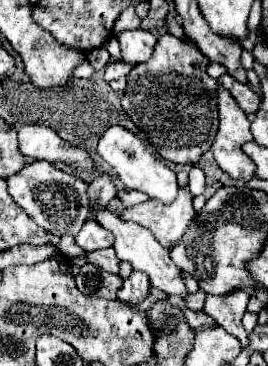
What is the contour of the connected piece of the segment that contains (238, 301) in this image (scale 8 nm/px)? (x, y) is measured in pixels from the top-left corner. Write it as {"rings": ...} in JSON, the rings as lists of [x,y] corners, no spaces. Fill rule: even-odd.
{"rings":[[[236,290],[232,294],[226,294],[224,298],[206,294],[206,304],[204,304],[204,312],[210,318],[214,318],[218,324],[224,324],[226,331],[240,341],[242,348],[248,348],[250,344],[248,334],[242,326],[242,314],[246,312],[246,302],[248,302],[248,294]]]}

